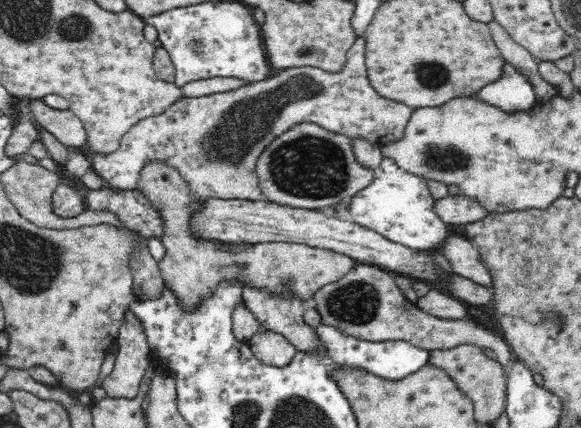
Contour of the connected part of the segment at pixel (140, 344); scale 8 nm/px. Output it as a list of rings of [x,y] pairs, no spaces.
[[[128,310],[124,314],[116,340],[119,345],[116,363],[101,384],[110,398],[134,398],[138,394],[143,374],[153,358],[144,329],[134,312]]]

